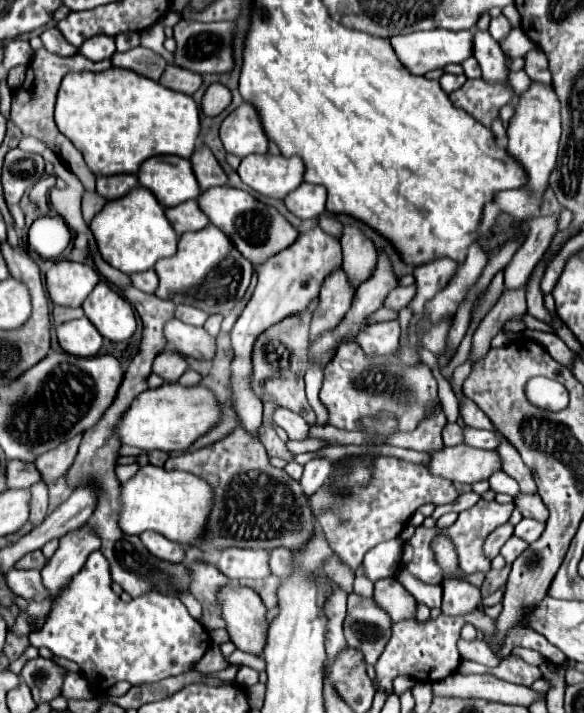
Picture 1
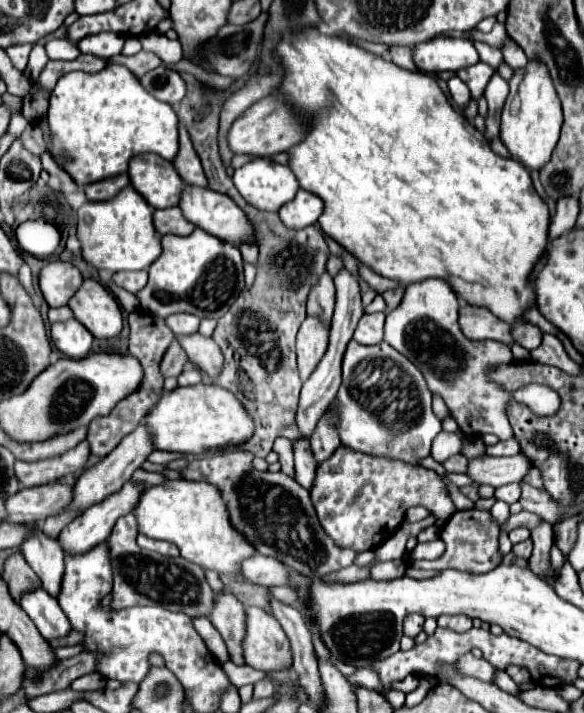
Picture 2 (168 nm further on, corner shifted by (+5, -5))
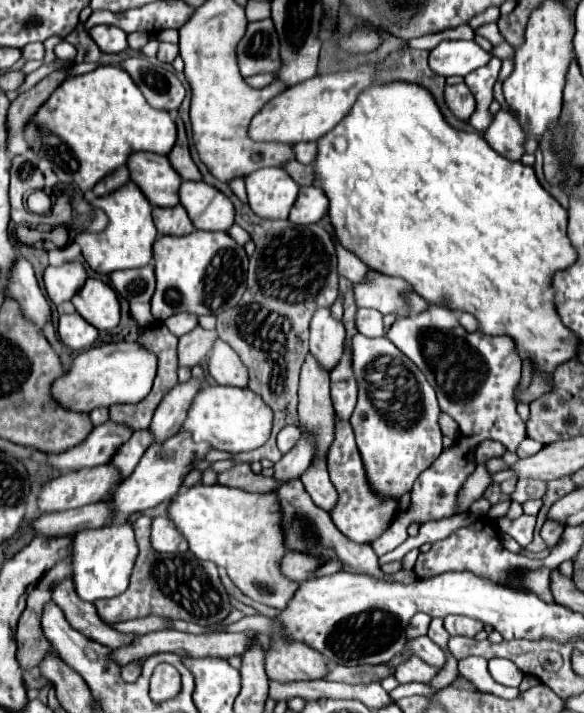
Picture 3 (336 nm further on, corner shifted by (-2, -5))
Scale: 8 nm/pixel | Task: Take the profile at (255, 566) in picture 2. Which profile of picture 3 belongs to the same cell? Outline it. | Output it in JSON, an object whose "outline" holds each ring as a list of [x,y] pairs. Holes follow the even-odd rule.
{"outline":[[[287,553],[283,555],[283,559],[279,561],[279,571],[283,577],[287,577],[289,581],[305,581],[309,577],[309,573],[317,567],[319,563],[311,563],[311,559],[307,559],[307,555],[295,555],[295,553]]]}

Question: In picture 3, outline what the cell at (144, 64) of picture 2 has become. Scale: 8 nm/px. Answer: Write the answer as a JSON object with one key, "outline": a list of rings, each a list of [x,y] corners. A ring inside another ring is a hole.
{"outline":[[[165,41],[159,43],[159,51],[157,51],[157,59],[159,61],[171,63],[177,55],[179,55],[179,47],[177,45],[171,45],[171,43],[165,43]]]}

